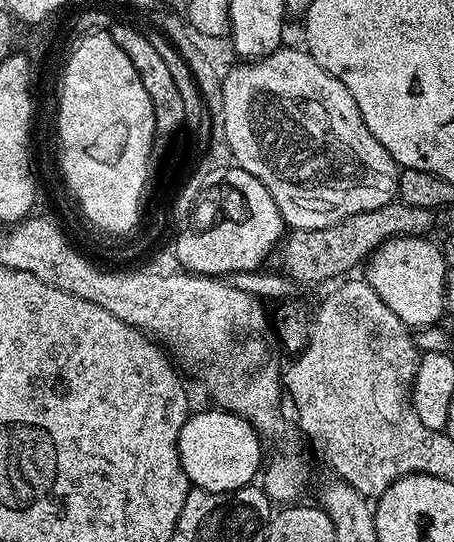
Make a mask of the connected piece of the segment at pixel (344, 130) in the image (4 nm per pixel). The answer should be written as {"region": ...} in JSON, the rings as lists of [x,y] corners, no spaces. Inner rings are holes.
{"region":[[[287,47],[275,49],[266,57],[236,64],[240,65],[234,66],[229,73],[228,71],[225,72],[222,77],[221,89],[222,99],[225,101],[223,111],[226,115],[226,143],[229,144],[233,162],[239,168],[250,171],[250,175],[254,175],[254,179],[258,179],[268,188],[270,195],[274,195],[274,199],[278,203],[278,211],[289,230],[326,227],[335,221],[346,219],[350,215],[358,215],[362,211],[374,211],[386,203],[397,200],[396,188],[400,178],[400,166],[392,158],[390,151],[386,151],[386,147],[382,147],[382,143],[378,143],[378,139],[374,139],[374,135],[370,135],[370,127],[366,127],[366,123],[362,119],[362,111],[358,111],[358,103],[354,103],[354,95],[350,95],[348,88],[337,77],[330,75],[330,71],[326,71],[326,67],[319,65],[303,48],[287,49]]]}

